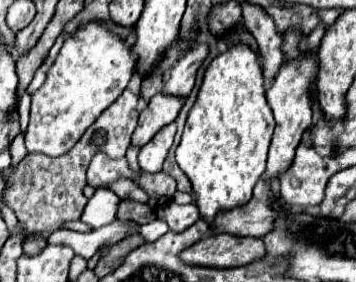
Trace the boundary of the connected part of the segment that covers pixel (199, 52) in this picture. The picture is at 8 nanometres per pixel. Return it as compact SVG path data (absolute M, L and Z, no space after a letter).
M205 43L195 45L191 51L187 51L185 57L179 59L177 65L171 69L171 77L165 83L163 93L187 97L191 93L191 89L195 87L197 71L207 55L209 55L209 45L205 45Z

